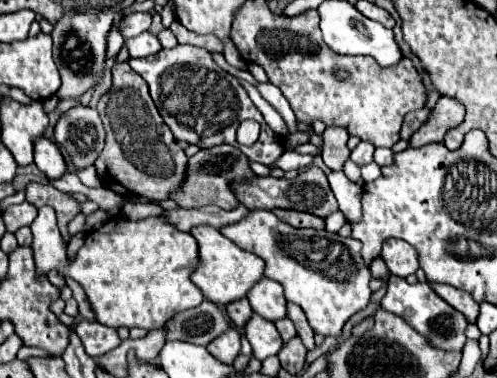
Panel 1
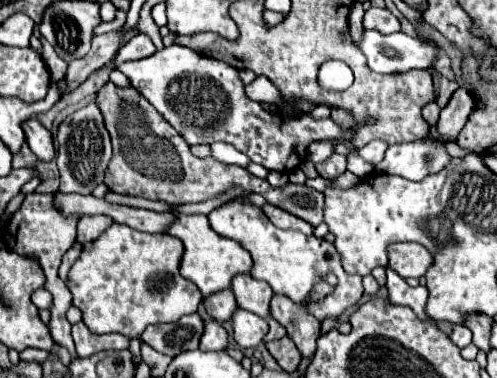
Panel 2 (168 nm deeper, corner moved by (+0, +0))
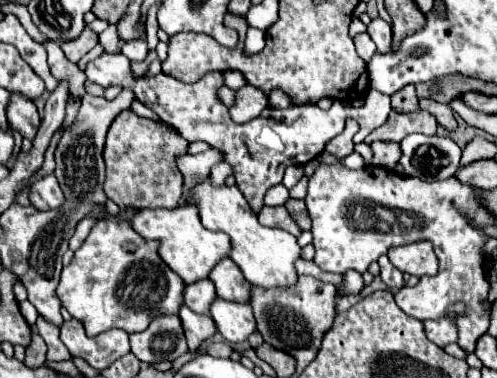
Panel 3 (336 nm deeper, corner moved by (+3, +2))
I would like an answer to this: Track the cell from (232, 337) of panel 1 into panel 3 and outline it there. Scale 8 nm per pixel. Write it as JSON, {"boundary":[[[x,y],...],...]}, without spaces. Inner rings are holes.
{"boundary":[[[182,305],[182,309],[178,311],[178,317],[182,321],[182,329],[186,333],[186,341],[188,341],[188,349],[192,353],[196,353],[198,345],[212,337],[216,333],[216,325],[212,321],[210,315],[198,315],[192,309],[188,309],[186,305]]]}

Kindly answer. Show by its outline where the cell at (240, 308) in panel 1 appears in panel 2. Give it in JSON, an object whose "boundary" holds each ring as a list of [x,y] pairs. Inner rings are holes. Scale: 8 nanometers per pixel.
{"boundary":[[[223,289],[219,293],[213,293],[211,297],[205,297],[205,309],[217,321],[231,321],[233,311],[237,309],[237,301],[233,299],[233,291]]]}

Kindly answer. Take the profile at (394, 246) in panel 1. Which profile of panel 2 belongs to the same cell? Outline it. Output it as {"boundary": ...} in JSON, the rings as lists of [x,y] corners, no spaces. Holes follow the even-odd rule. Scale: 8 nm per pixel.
{"boundary":[[[393,243],[387,247],[389,265],[403,279],[423,277],[427,267],[433,263],[431,253],[417,243]]]}

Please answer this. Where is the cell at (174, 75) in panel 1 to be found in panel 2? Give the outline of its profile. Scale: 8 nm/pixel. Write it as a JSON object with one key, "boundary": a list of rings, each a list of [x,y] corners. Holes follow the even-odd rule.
{"boundary":[[[171,45],[163,51],[155,51],[151,57],[121,63],[117,69],[129,77],[131,85],[145,95],[145,99],[189,145],[225,141],[269,171],[291,171],[299,167],[311,141],[335,137],[351,139],[353,135],[351,129],[341,131],[331,119],[315,121],[307,113],[289,117],[263,111],[257,101],[251,101],[245,95],[243,81],[235,67],[205,59],[203,55],[189,51],[189,47]]]}

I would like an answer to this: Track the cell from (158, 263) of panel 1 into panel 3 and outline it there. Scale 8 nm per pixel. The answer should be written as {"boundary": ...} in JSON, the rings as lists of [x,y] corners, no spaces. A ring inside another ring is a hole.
{"boundary":[[[100,219],[70,265],[62,269],[56,295],[68,313],[84,325],[86,335],[96,337],[108,329],[144,331],[152,319],[176,315],[182,305],[182,291],[184,281],[158,257],[158,241],[140,237],[128,221]]]}

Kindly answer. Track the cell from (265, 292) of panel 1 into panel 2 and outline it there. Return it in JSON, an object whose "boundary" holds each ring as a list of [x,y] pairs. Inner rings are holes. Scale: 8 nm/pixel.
{"boundary":[[[237,275],[231,283],[231,291],[235,293],[239,309],[251,311],[259,317],[269,317],[269,303],[273,297],[273,289],[265,281],[257,281],[251,275]]]}

